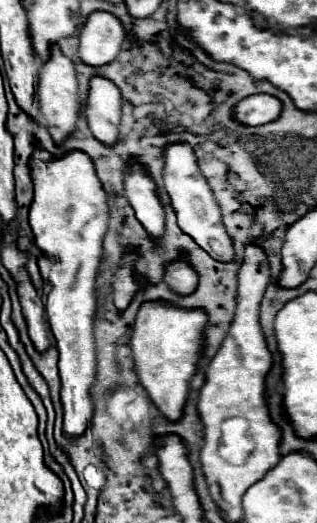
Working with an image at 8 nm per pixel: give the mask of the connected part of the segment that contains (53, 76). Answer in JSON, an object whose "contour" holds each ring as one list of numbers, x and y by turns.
{"contour":[[51,45,51,57,43,61,39,69,39,81,37,81,35,95,39,101,37,105,39,105,41,123,47,125,55,143,61,143,75,129,75,121,79,115,79,91,77,91,77,75,75,75,73,61,61,51,59,45]]}

